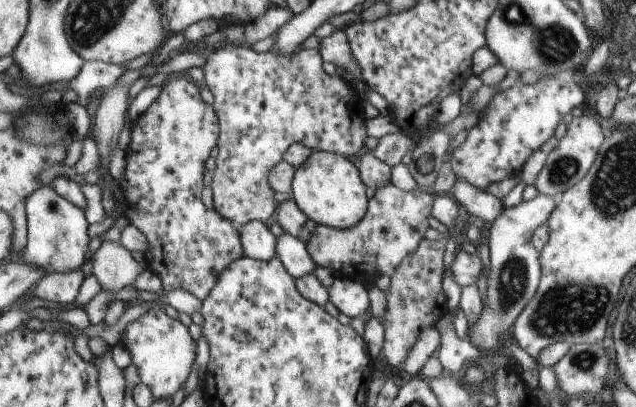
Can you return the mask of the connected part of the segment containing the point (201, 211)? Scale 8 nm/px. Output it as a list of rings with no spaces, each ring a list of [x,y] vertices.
[[[186,77],[171,78],[168,83],[163,87],[159,96],[151,103],[148,109],[140,114],[137,119],[130,124],[131,126],[131,142],[126,149],[126,171],[120,186],[122,189],[122,199],[119,201],[119,207],[130,221],[130,223],[138,226],[142,233],[146,234],[150,242],[150,249],[145,253],[147,260],[147,267],[154,274],[157,274],[162,279],[162,287],[168,293],[177,290],[185,289],[191,291],[199,297],[202,301],[208,299],[211,289],[217,281],[221,279],[221,273],[229,269],[229,265],[234,261],[241,259],[245,255],[244,243],[241,240],[239,227],[235,226],[229,219],[226,219],[222,214],[219,214],[216,209],[208,211],[204,201],[202,201],[202,189],[204,189],[204,179],[207,177],[208,171],[206,161],[212,153],[212,149],[218,145],[221,121],[218,117],[217,110],[213,104],[208,104],[202,97],[200,97],[200,86],[192,79]]]

